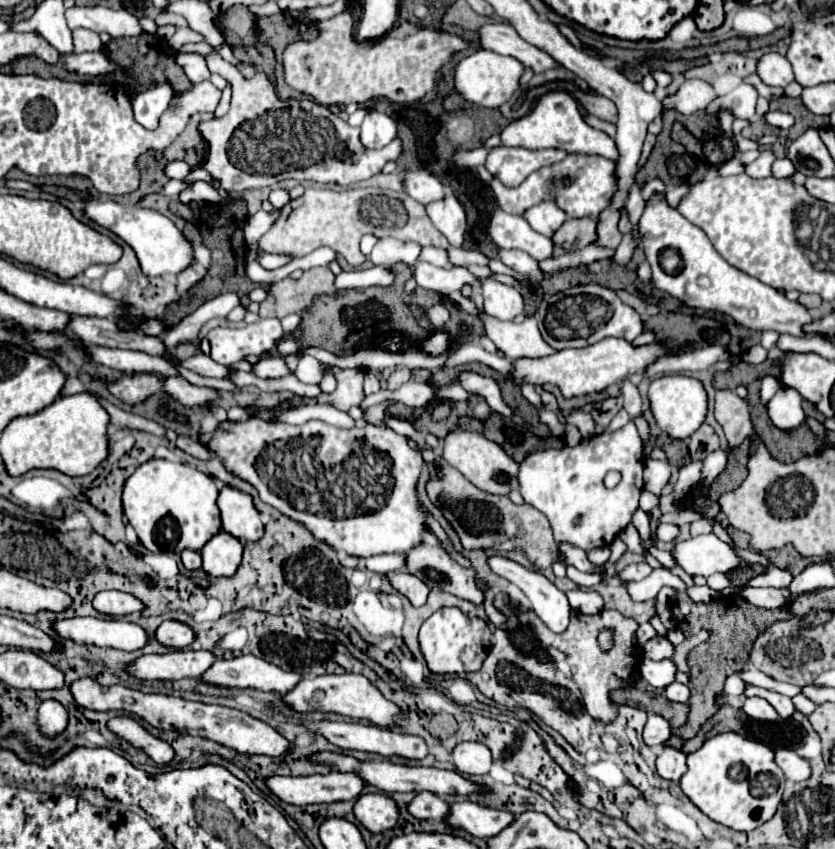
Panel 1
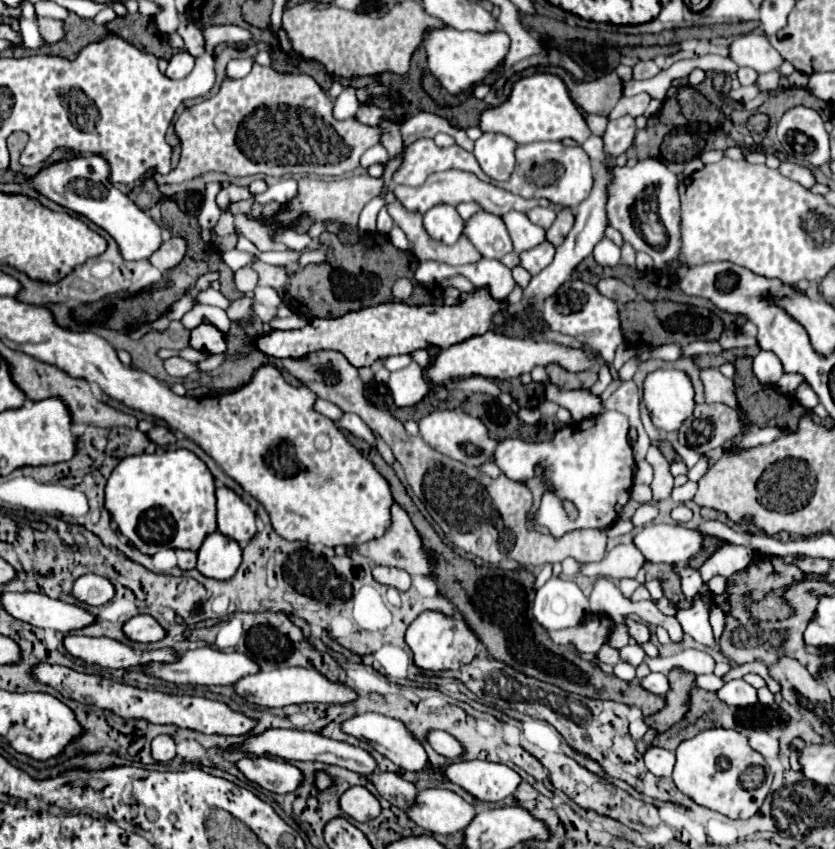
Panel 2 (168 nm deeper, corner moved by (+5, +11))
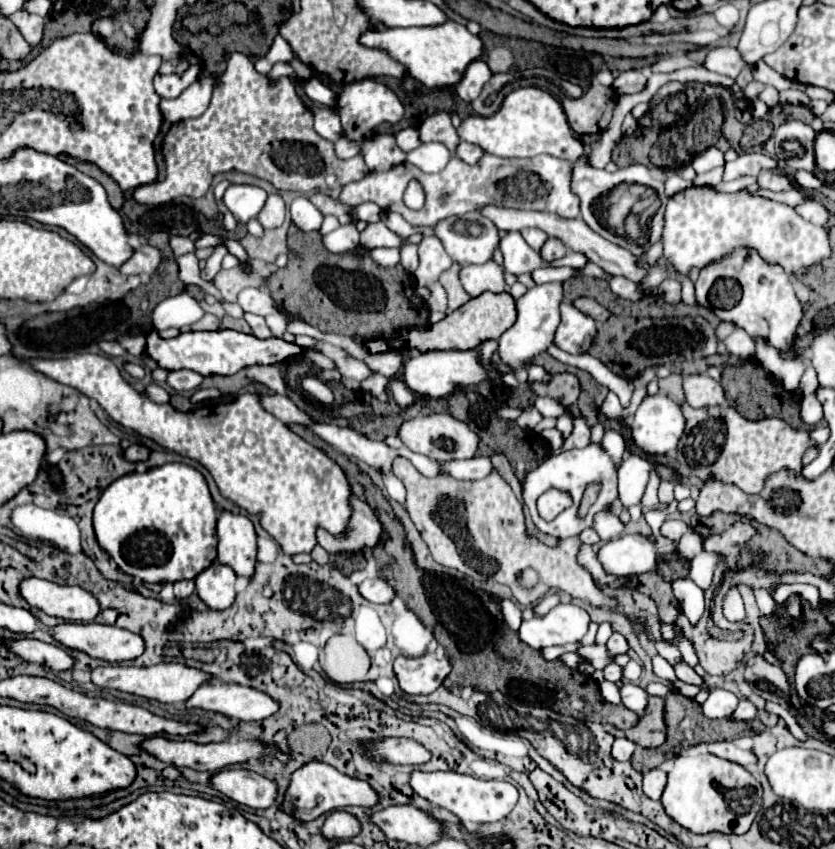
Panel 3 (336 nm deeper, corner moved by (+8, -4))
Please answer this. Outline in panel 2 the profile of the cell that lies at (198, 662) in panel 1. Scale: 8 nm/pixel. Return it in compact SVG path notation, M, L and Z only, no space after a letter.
M66 635L62 641L64 649L84 663L110 667L110 669L130 669L134 665L150 663L150 661L176 661L178 653L172 649L156 649L156 651L144 651L136 653L132 647L118 643L108 637L80 637L80 635Z

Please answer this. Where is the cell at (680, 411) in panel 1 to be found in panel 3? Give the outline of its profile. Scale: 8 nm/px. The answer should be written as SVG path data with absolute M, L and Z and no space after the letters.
M653 394L637 408L631 436L647 454L665 454L677 446L683 428L685 418L681 406L667 394Z

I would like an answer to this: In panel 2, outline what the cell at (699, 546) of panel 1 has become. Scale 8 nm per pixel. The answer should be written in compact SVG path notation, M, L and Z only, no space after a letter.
M646 525L634 537L634 545L650 563L684 565L702 547L702 533L684 525Z

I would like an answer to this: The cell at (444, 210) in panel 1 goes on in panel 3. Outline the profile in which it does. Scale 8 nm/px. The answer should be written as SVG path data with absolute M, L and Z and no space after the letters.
M423 236L419 242L419 268L415 270L415 280L419 286L427 286L439 280L439 274L445 272L453 260L445 252L437 236Z

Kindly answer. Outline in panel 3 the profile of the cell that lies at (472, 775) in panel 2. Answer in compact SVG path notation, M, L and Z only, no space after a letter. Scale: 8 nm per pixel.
M413 770L409 774L409 786L431 804L451 810L461 818L463 824L481 824L481 822L497 822L503 820L513 806L517 804L519 792L513 784L503 780L481 780L459 772L421 772Z

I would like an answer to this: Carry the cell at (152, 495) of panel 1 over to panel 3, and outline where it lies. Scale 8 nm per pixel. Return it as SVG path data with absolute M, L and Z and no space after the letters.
M163 464L163 466L157 466L157 468L151 468L143 474L139 472L131 472L131 474L125 474L121 478L117 478L113 484L107 486L107 490L101 494L95 510L93 510L93 528L95 528L95 536L97 536L97 542L103 550L109 552L109 556L115 560L115 564L129 576L133 578L141 578L143 582L177 582L177 580L185 580L185 578L195 578L199 572L203 572L209 564L215 562L217 558L217 534L215 534L215 520L217 520L217 506L209 494L209 488L207 488L207 482L203 478L201 472L197 472L195 468L187 466L187 464Z

